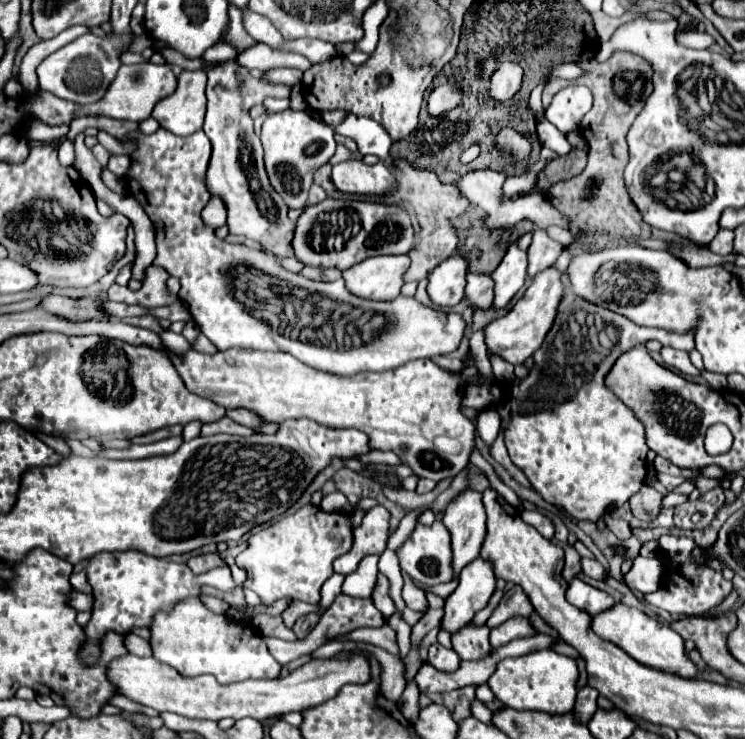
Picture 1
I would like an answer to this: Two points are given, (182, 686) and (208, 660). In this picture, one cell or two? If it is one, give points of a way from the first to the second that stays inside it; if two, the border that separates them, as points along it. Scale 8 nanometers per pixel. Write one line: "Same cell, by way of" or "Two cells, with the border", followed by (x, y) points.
Two cells, with the border (155, 658), (157, 661), (172, 665), (176, 671), (185, 675), (185, 677), (211, 674), (223, 685), (242, 681)

